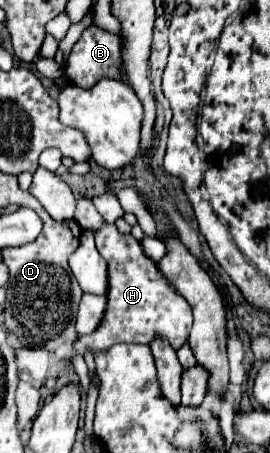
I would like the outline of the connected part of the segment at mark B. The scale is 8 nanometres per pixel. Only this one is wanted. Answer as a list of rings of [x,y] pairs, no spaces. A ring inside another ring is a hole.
[[[89,26],[81,40],[73,46],[67,62],[65,62],[65,76],[71,84],[81,88],[93,88],[99,80],[111,78],[111,80],[123,80],[123,60],[121,60],[121,38],[117,34],[105,32],[97,26]]]

